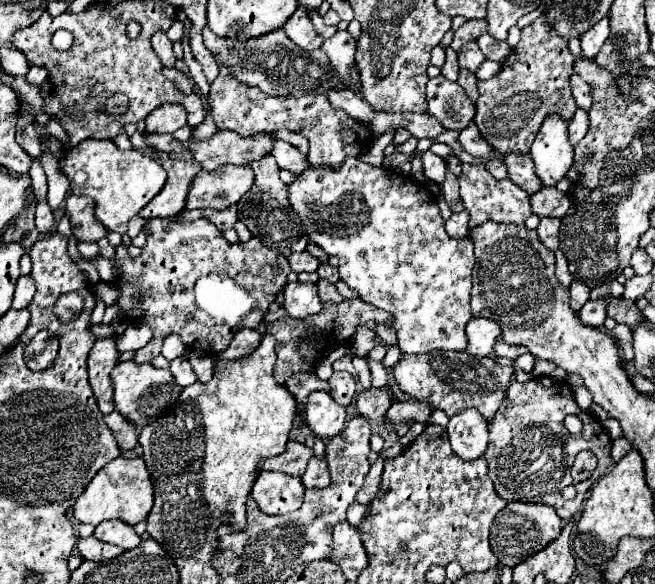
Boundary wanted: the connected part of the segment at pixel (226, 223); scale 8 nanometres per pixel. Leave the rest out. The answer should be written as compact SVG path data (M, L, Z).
M236 205L224 209L224 211L202 211L202 217L212 221L220 231L226 231L230 227L234 227L234 223L238 221L236 217Z

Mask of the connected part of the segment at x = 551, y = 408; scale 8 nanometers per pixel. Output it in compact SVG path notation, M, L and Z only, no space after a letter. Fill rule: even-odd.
M550 377L532 379L528 383L518 383L516 379L512 379L504 403L500 405L496 417L488 423L488 433L490 443L484 457L488 461L488 473L496 493L508 503L522 501L552 505L564 521L570 521L576 515L586 497L586 491L612 465L612 439L606 429L588 411L582 411L576 405L572 391L566 383L556 383ZM566 415L578 415L582 419L584 427L578 435L570 435L564 427ZM584 449L592 451L598 457L598 467L592 479L574 483L570 479L570 467L574 463L574 457ZM568 485L574 485L578 491L574 501L562 499L562 489Z

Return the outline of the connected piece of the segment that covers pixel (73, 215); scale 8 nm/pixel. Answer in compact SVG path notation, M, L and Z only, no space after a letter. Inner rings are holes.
M70 195L66 199L66 215L70 217L72 233L78 241L98 243L102 237L108 235L108 229L104 229L104 225L96 221L92 197Z

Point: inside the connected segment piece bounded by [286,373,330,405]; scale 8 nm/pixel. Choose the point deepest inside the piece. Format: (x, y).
(300, 385)

